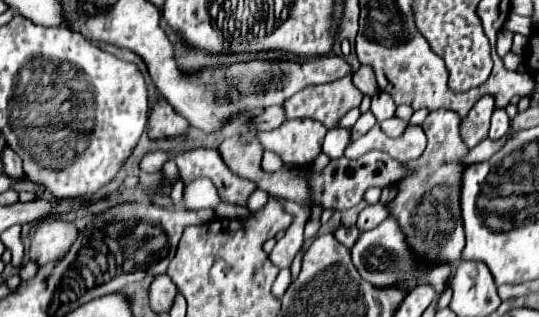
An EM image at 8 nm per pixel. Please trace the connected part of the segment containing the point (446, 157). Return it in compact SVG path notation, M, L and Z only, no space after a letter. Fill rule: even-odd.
M450 110L430 112L422 128L428 136L428 146L420 160L406 164L414 170L414 174L400 182L400 194L392 202L392 216L402 222L402 230L406 230L406 238L410 238L410 246L414 246L422 258L450 258L450 262L456 262L464 250L464 230L458 202L464 166L458 166L458 158L466 154L468 146L460 138L460 120Z

